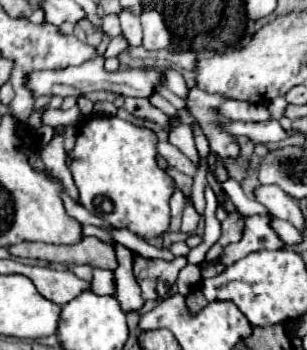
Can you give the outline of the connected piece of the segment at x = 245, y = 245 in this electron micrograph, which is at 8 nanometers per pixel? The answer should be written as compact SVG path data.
M251 215L251 217L245 217L243 237L237 243L225 245L223 253L215 261L203 261L198 267L206 268L215 265L215 263L223 263L225 267L229 267L253 251L281 249L281 247L285 247L285 243L277 235L277 231L271 227L271 217L269 215Z

